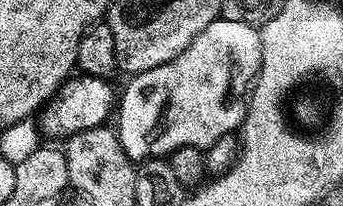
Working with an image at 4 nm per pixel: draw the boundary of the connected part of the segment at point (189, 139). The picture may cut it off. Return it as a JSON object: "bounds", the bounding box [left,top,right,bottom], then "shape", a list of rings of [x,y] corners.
{"bounds":[116,18,262,161],"shape":[[[217,18],[208,25],[172,61],[165,61],[156,68],[135,74],[126,88],[121,88],[120,102],[116,107],[116,130],[124,153],[131,161],[147,157],[166,157],[181,147],[206,149],[218,139],[237,132],[246,116],[246,104],[252,84],[262,68],[262,32],[255,24]]]}

